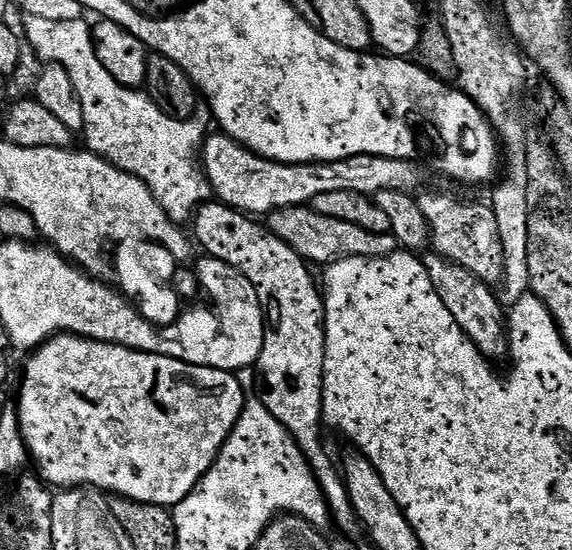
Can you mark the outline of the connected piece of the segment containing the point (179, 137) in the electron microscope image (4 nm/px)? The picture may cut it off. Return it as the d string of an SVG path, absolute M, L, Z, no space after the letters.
M25 16L23 36L28 47L30 44L37 51L41 62L56 62L63 66L63 70L67 70L67 74L71 74L71 82L75 86L77 97L81 99L83 106L83 118L85 119L83 139L89 143L86 144L88 151L103 157L119 170L142 180L151 190L151 194L155 194L159 206L163 206L165 213L174 222L192 221L197 209L211 196L209 179L205 177L199 163L206 135L211 128L210 113L201 110L194 115L192 120L176 120L163 114L163 110L159 110L159 106L154 100L149 99L144 91L124 88L122 84L115 82L115 78L111 78L111 74L107 74L103 62L99 62L97 46L93 42L93 28L87 20L82 18L75 22L50 22L48 18Z

